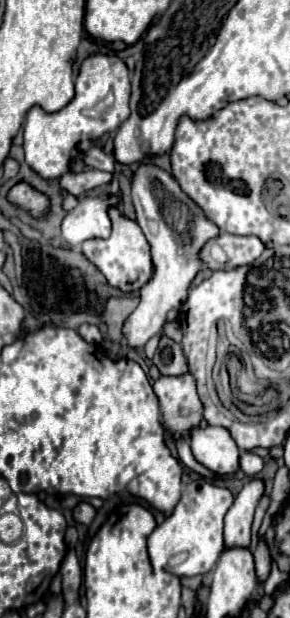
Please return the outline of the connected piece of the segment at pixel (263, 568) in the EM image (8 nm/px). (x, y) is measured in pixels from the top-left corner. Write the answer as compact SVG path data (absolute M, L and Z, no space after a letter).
M261 540L255 550L253 550L253 558L255 558L255 572L257 572L257 580L265 582L269 572L271 572L271 556L269 556L269 548L265 544L265 540Z

